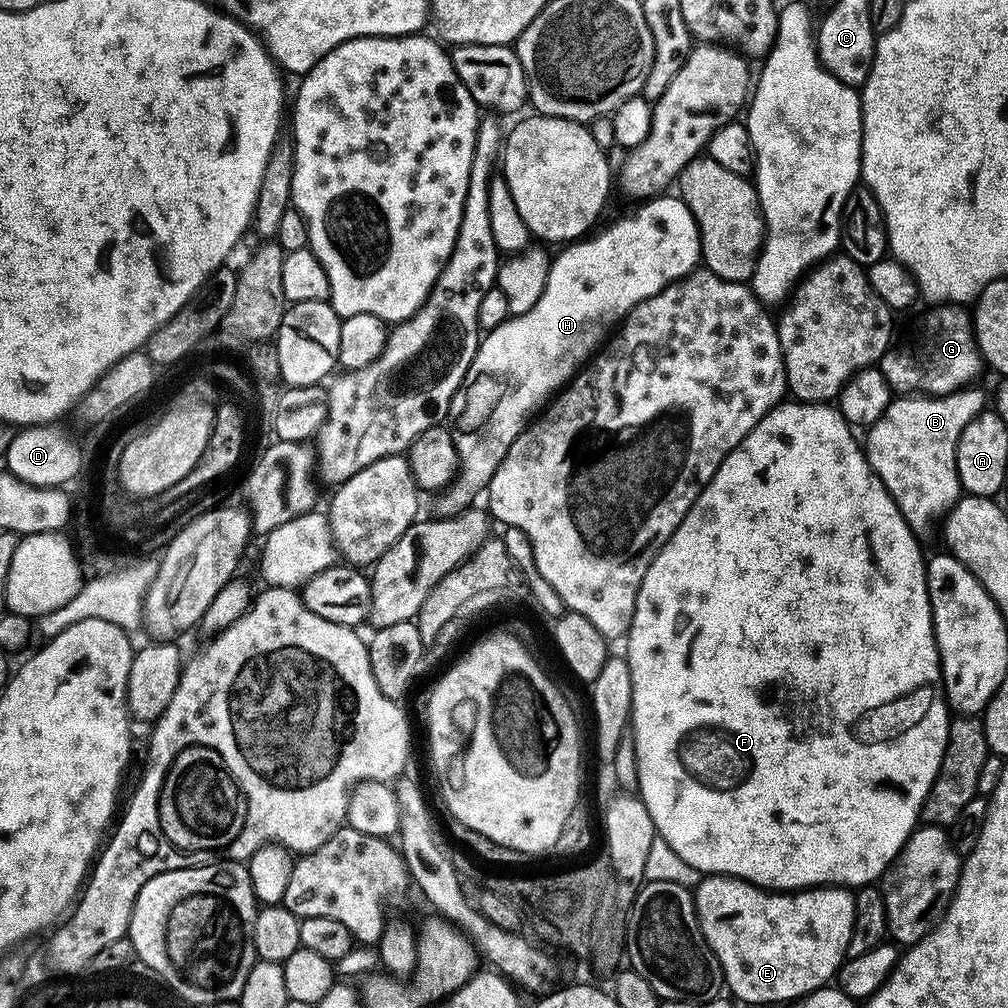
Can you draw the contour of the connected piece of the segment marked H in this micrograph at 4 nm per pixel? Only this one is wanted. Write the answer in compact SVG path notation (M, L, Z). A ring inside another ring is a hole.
M668 195L645 199L637 212L622 217L597 236L589 235L569 243L565 247L568 249L551 261L542 298L534 302L531 310L504 320L484 336L485 340L483 337L479 341L472 361L476 368L492 368L492 412L496 412L496 416L492 416L492 448L496 448L496 452L505 448L504 444L510 447L516 441L537 409L571 381L581 365L601 347L610 329L619 325L629 310L658 294L668 284L683 279L701 263L700 231L696 229L696 219L683 200Z

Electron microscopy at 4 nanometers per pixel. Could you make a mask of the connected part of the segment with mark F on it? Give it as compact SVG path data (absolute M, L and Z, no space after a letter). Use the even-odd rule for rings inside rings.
M781 402L771 408L751 430L726 454L722 466L710 478L710 482L698 494L694 506L686 514L683 522L676 527L674 534L660 548L660 553L650 562L650 570L646 570L646 578L642 578L640 589L636 595L636 609L632 615L632 625L626 633L628 653L626 659L630 678L632 679L632 711L630 727L636 743L636 761L638 768L648 768L648 764L728 764L728 784L724 784L724 776L716 772L716 780L708 780L708 784L716 784L716 788L696 788L700 792L700 812L664 812L664 820L652 820L656 827L656 835L675 850L680 857L691 864L696 864L698 855L708 852L708 828L716 831L716 844L724 855L724 864L714 868L715 875L736 876L751 884L757 884L765 890L807 890L813 886L843 886L849 890L871 885L879 881L891 866L898 853L904 848L908 837L916 831L920 820L920 809L936 780L940 763L944 757L944 748L948 744L948 721L950 705L944 695L944 682L940 675L940 650L936 647L936 632L932 628L932 607L928 597L928 570L926 556L920 553L921 541L912 527L906 522L894 498L886 490L886 486L876 477L872 467L868 465L865 449L852 437L853 429L835 407L827 403L806 404L803 402Z

